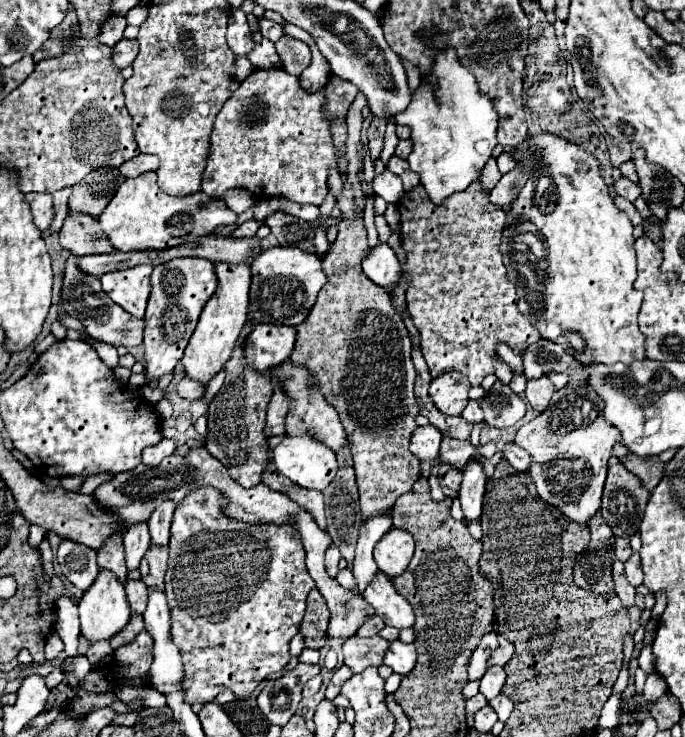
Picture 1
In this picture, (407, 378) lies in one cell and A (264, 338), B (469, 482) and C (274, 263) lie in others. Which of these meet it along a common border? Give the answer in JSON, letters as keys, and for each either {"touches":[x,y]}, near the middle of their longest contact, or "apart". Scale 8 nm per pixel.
{"A":{"touches":[294,343]},"B":"apart","C":{"touches":[317,293]}}

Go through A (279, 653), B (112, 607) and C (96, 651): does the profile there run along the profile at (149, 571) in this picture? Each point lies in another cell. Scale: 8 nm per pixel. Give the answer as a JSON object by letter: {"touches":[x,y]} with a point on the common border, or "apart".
{"A":{"touches":[166,567]},"B":"apart","C":"apart"}

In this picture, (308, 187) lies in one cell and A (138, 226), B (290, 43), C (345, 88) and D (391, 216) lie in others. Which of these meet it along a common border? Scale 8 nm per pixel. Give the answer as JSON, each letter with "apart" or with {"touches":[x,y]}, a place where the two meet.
{"A":{"touches":[209,195]},"B":{"touches":[288,72]},"C":{"touches":[331,120]},"D":"apart"}

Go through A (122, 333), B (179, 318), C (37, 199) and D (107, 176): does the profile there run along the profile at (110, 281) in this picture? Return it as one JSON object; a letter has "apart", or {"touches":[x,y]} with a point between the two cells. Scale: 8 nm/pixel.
{"A":{"touches":[115,302]},"B":{"touches":[149,293]},"C":"apart","D":"apart"}

